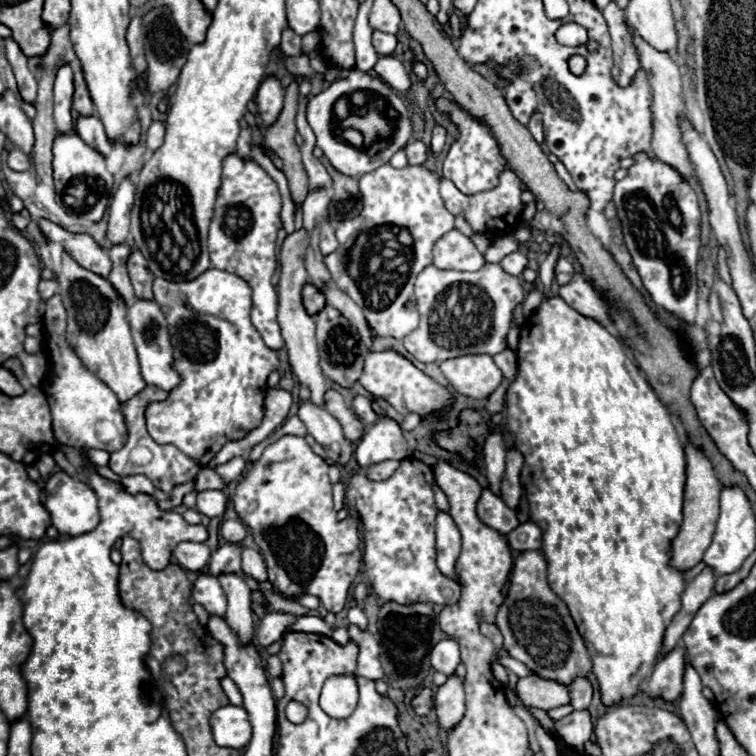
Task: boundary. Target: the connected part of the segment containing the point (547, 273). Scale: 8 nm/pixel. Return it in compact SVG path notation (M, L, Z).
M554 244L546 260L539 267L538 276L544 285L543 290L544 298L552 296L550 290L552 282L555 278L555 265L557 259L560 257L560 248L561 246L559 244Z

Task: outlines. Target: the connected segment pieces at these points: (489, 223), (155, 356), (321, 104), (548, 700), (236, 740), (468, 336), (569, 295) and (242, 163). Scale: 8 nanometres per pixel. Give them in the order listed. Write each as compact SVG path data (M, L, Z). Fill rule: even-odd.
M504 169L498 175L498 185L490 191L480 191L476 195L464 195L452 181L442 179L440 181L440 195L444 199L446 209L456 217L464 217L472 225L474 233L492 235L492 233L506 233L518 225L518 219L524 211L520 185L522 185L522 181L516 177L516 173L512 173L510 169Z
M136 301L128 309L128 323L130 323L130 329L132 329L132 339L134 339L134 345L136 345L136 351L138 351L144 381L148 385L156 385L164 391L172 391L180 383L180 377L172 369L172 361L174 361L172 359L172 345L170 345L168 323L164 319L164 313L156 305L156 301Z
M352 69L350 75L348 75L348 79L334 81L334 83L332 83L330 87L326 87L322 93L314 95L314 97L308 101L306 117L308 117L308 123L310 123L312 131L316 133L316 139L318 139L316 145L324 151L324 155L326 155L328 161L330 161L330 165L332 165L336 171L340 171L340 173L344 173L344 175L348 175L348 177L360 177L360 175L364 175L364 173L370 173L370 171L374 171L374 169L386 165L386 163L390 161L390 157L392 157L398 149L404 149L404 147L406 147L406 143L408 143L408 139L410 139L410 133L412 133L412 123L410 123L410 117L408 117L408 111L406 111L406 105L402 103L402 99L396 97L396 93L394 93L382 79L372 77L372 75L368 75L368 73L362 73L362 71L358 71L358 69ZM358 91L362 91L362 93L376 93L378 97L386 99L388 105L398 113L398 117L392 121L392 125L394 125L394 135L392 135L392 139L390 139L390 141L388 141L388 139L386 139L386 141L378 141L378 143L374 145L374 147L378 147L378 149L372 149L372 151L364 151L364 149L358 149L358 147L350 145L350 143L342 137L342 127L340 127L342 117L336 115L336 101L338 101L342 95L358 93Z
M538 675L520 679L516 689L518 689L518 697L528 707L538 707L538 709L550 711L554 707L570 703L570 693L568 693L566 685L562 685L558 681L542 679Z
M236 705L220 707L216 713L212 713L210 725L212 725L214 741L220 747L244 749L252 737L252 727L244 707L236 707Z
M486 263L474 273L442 271L428 265L418 275L414 293L420 311L420 325L404 337L404 347L422 363L442 363L460 355L496 355L504 351L506 335L512 325L512 311L524 299L518 277L508 275L500 265L492 263Z
M574 273L572 281L562 285L558 295L576 311L580 311L586 317L592 317L600 321L602 325L610 323L610 315L606 309L606 303L600 299L596 289L582 277L582 273Z
M236 151L224 157L222 185L218 189L214 217L210 223L208 251L216 269L242 277L252 287L252 325L272 351L284 349L278 325L278 293L272 285L276 271L276 233L282 229L282 195L274 179L254 161L242 159Z

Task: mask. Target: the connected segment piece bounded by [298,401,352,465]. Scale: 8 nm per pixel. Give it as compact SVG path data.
M300 403L298 417L306 425L308 433L324 447L328 459L336 465L346 465L352 457L352 443L344 439L340 423L326 411L316 409L316 405Z

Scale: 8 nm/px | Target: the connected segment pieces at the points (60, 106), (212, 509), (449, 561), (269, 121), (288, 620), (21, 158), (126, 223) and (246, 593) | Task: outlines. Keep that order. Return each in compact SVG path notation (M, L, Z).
M66 65L60 67L54 83L54 123L60 135L76 135L72 119L72 97L74 97L72 69Z
M204 491L204 493L198 493L196 509L202 515L206 515L206 517L224 515L224 509L226 509L226 495L224 495L224 491Z
M438 511L436 515L436 547L438 547L438 569L456 579L454 575L454 563L460 555L460 531L456 529L454 519L446 511Z
M268 77L260 85L260 89L256 93L256 105L258 105L258 113L262 117L264 127L268 129L270 125L274 125L276 119L280 117L282 105L284 105L284 91L276 77Z
M266 613L258 621L258 627L256 627L258 643L262 647L268 647L274 641L282 639L286 629L292 625L292 621L294 621L294 615L290 615L290 613Z
M12 149L8 155L8 167L14 171L28 171L32 163L30 163L30 157L24 155L20 149Z
M126 177L120 183L120 187L114 193L110 207L108 207L108 233L106 233L106 237L112 243L124 243L128 239L134 195L136 195L136 185L130 177Z
M224 575L218 577L226 597L228 597L228 611L226 623L236 633L238 643L242 647L252 643L254 637L254 615L252 615L252 601L250 601L250 587L242 581L240 575Z

